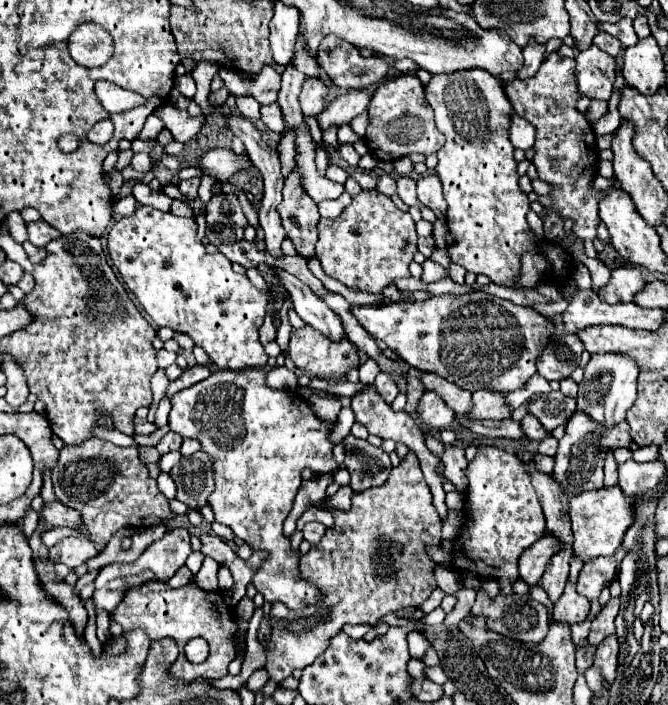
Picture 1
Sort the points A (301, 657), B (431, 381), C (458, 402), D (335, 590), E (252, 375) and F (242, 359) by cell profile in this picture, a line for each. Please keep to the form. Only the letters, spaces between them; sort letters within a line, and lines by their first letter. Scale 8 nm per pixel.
A D
B C
E
F

